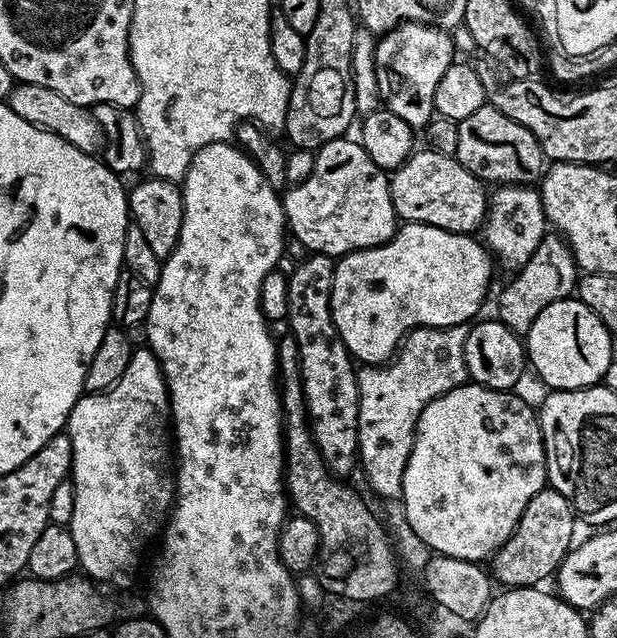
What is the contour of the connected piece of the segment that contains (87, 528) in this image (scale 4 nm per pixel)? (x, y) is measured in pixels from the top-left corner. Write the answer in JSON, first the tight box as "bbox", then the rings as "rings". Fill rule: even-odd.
{"bbox":[67,348,175,586],"rings":[[[134,348],[131,363],[127,363],[127,371],[123,371],[119,383],[101,393],[85,393],[78,397],[75,407],[69,412],[67,432],[73,448],[71,480],[74,485],[74,513],[67,528],[75,539],[80,572],[106,586],[125,585],[141,561],[137,554],[141,549],[141,529],[148,527],[149,517],[156,513],[168,514],[175,496],[169,392],[153,350]]]}

